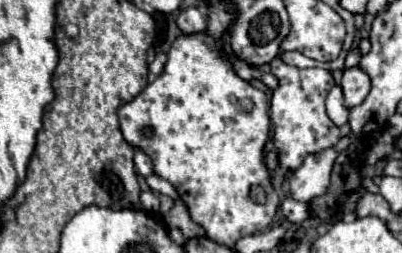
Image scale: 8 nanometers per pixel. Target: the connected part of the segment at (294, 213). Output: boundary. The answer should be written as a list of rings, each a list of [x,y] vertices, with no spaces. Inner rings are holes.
[[[287,197],[281,203],[281,211],[291,223],[301,223],[301,221],[305,221],[309,217],[309,205],[307,203],[299,203],[299,201],[291,199],[291,197]]]

